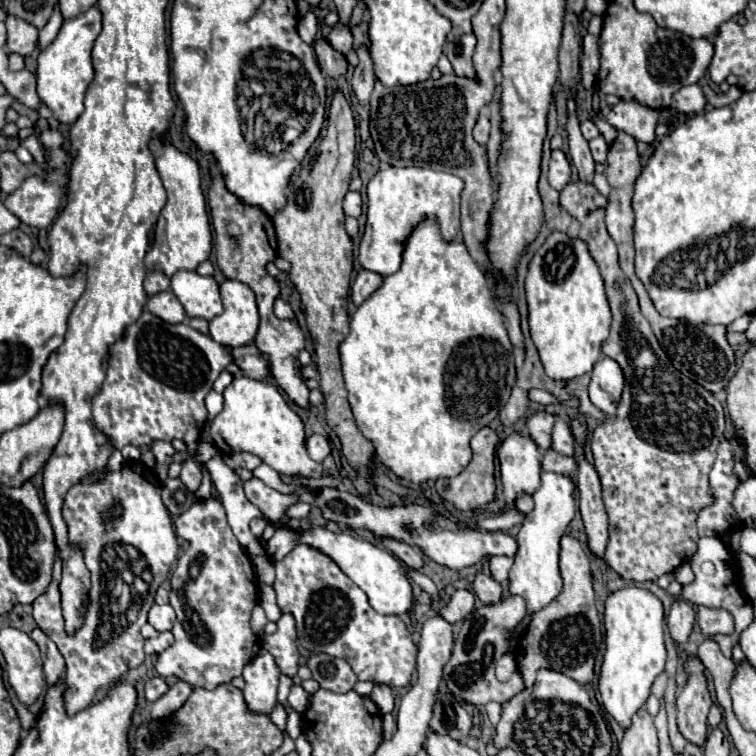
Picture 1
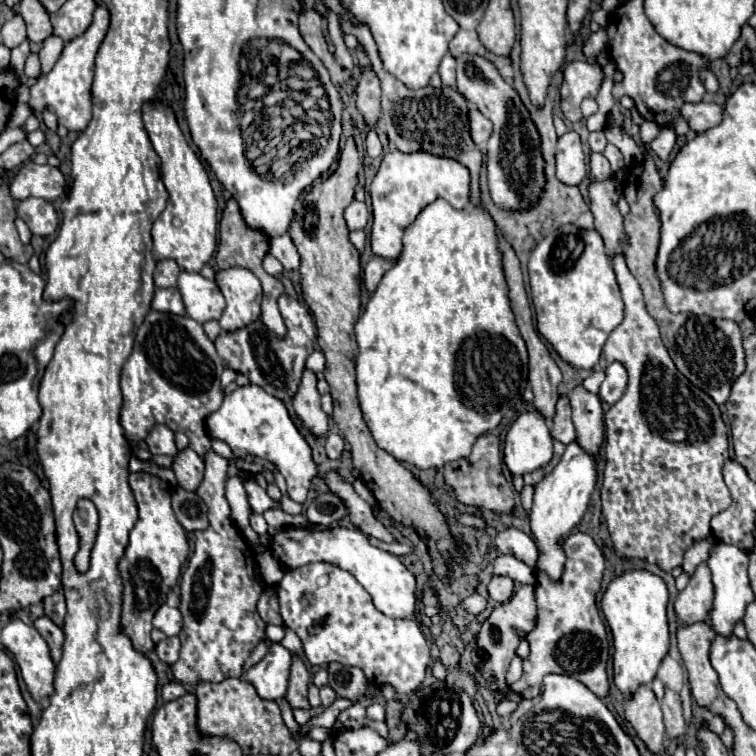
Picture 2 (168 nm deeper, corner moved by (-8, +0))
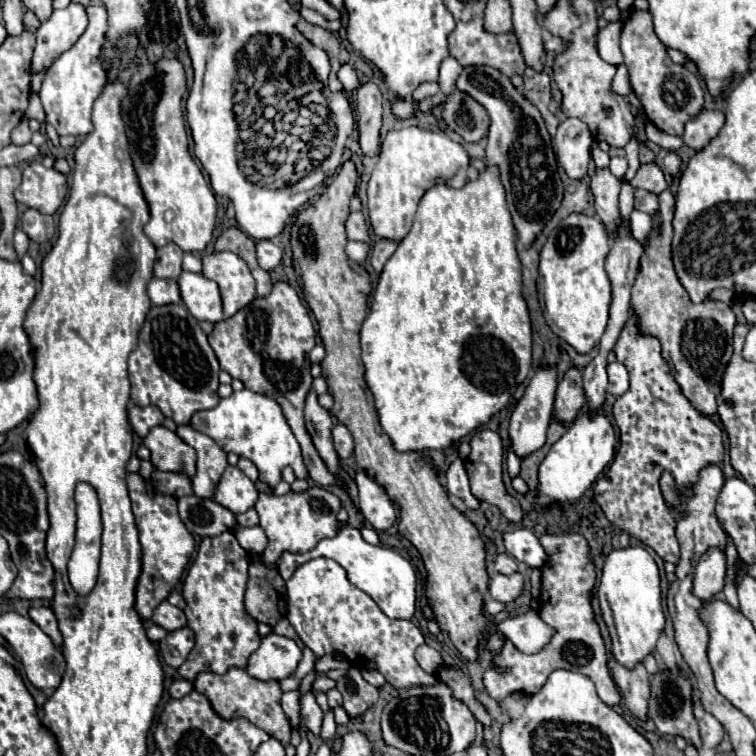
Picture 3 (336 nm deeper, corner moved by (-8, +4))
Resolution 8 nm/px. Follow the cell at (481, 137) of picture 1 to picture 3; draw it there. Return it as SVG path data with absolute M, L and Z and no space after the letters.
M454 90L442 102L442 120L450 130L462 136L466 142L478 142L488 134L490 118L482 104L478 104L466 92Z

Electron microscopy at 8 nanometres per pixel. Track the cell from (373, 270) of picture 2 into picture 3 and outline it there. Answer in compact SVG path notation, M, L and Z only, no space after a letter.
M382 238L382 240L378 240L378 242L374 244L374 248L372 248L372 256L370 256L370 264L374 266L376 272L382 272L386 260L394 254L396 246L398 246L398 242L394 242L394 240L386 240L386 238Z

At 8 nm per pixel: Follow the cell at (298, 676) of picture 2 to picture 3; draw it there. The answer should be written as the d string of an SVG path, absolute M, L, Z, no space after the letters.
M312 692L302 694L300 706L302 706L302 722L304 722L304 726L306 726L314 736L320 736L320 730L322 730L322 710L320 710L320 706L316 704Z

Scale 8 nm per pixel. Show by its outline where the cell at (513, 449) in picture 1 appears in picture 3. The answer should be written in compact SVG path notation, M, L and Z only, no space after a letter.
M538 366L534 368L534 374L524 390L524 396L518 400L512 418L510 418L510 440L512 440L512 450L524 458L538 448L544 446L546 442L546 430L550 424L550 416L554 412L554 396L556 396L556 386L558 386L558 370L556 366Z

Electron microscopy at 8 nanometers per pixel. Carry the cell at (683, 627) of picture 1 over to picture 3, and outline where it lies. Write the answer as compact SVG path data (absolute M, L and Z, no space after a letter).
M708 548L694 568L694 594L700 600L710 600L724 586L726 554L720 548Z

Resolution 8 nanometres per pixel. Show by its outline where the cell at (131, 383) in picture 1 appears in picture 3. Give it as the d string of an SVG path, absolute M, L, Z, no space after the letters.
M168 304L168 306L152 306L146 322L140 332L138 348L128 358L128 374L132 382L132 402L140 406L156 404L166 418L172 418L176 424L188 424L190 416L198 410L214 408L218 398L218 360L208 344L206 334L198 326L198 320L184 308L184 304Z

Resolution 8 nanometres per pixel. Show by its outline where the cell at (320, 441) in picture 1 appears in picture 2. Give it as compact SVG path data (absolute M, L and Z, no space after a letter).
M334 432L328 434L326 442L324 442L324 450L326 450L328 458L332 458L332 460L340 458L340 454L344 450L344 438L340 434L334 434Z

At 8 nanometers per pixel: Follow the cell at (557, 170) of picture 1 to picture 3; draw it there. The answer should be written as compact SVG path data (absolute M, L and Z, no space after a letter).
M566 118L560 122L554 140L558 164L570 178L584 178L588 172L590 148L594 140L586 124L578 118Z

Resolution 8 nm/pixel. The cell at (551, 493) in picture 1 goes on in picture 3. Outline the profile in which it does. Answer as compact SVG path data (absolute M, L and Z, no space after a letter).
M580 412L572 424L566 428L566 434L552 444L548 456L540 464L540 488L536 496L536 508L550 506L554 502L570 504L578 500L604 470L604 466L614 458L616 450L616 432L608 416L602 412Z

